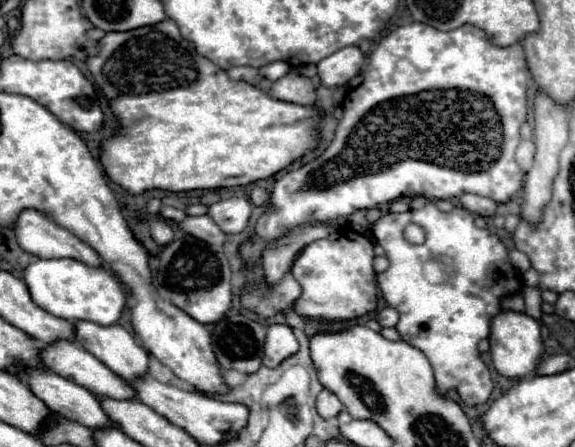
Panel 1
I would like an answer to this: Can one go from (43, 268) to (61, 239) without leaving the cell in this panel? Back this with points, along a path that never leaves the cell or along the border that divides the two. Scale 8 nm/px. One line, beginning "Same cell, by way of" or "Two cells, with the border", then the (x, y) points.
Two cells, with the border (34, 258), (76, 259), (76, 261), (85, 263), (87, 266), (90, 267), (104, 267)

